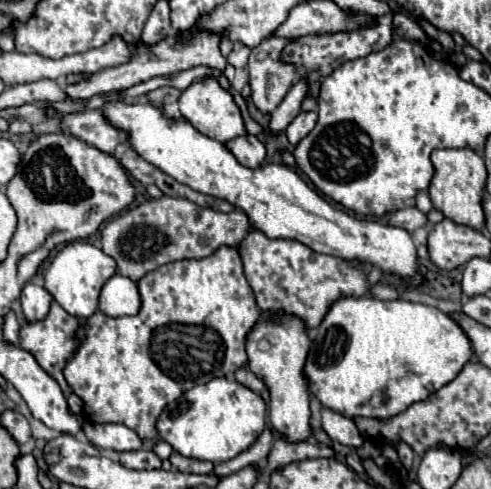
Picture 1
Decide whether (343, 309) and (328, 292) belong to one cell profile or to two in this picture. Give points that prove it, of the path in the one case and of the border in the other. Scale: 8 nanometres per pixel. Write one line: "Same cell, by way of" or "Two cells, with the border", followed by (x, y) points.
Two cells, with the border (315, 331), (322, 323), (332, 304), (341, 297), (361, 298), (362, 296), (369, 295)

